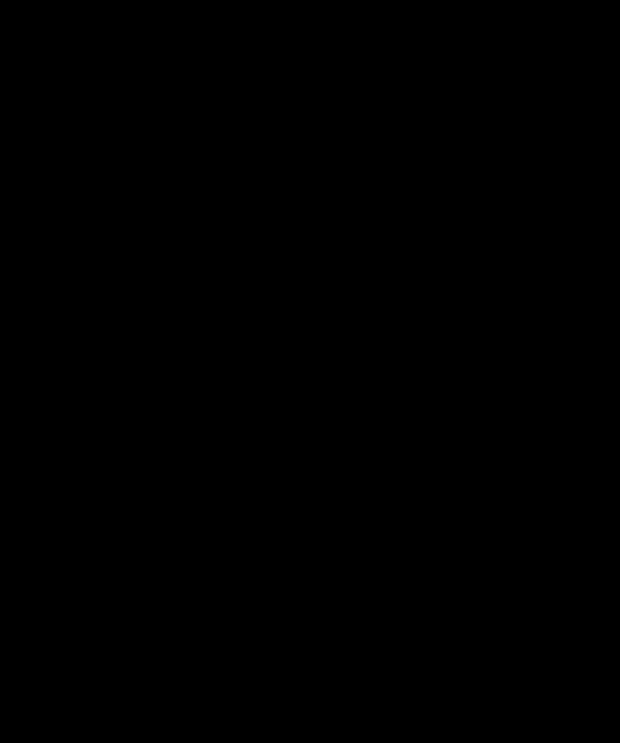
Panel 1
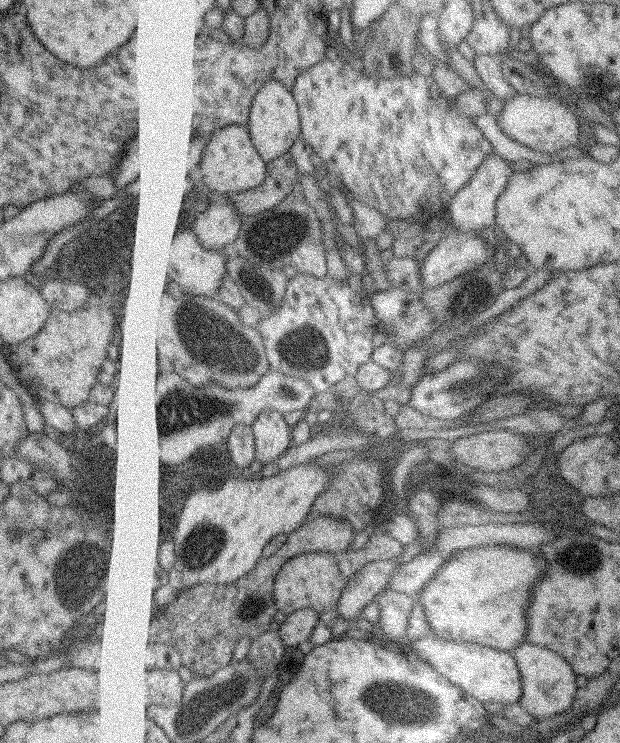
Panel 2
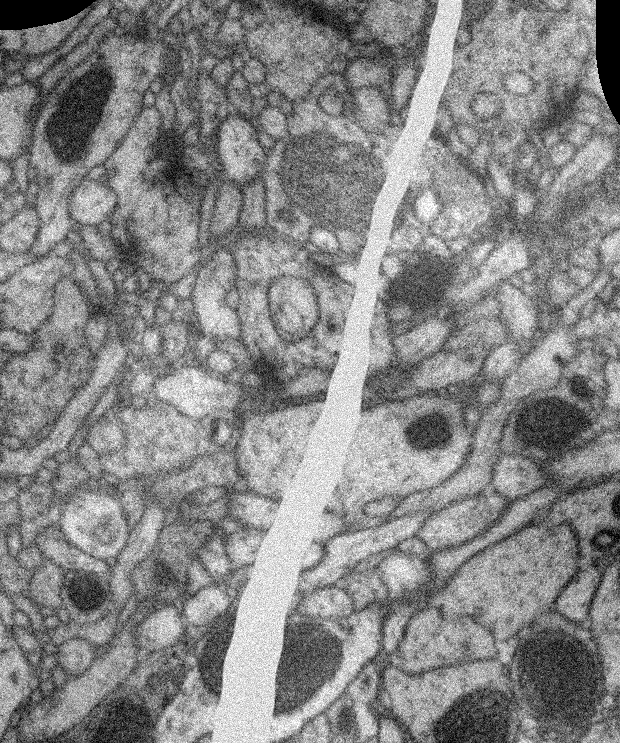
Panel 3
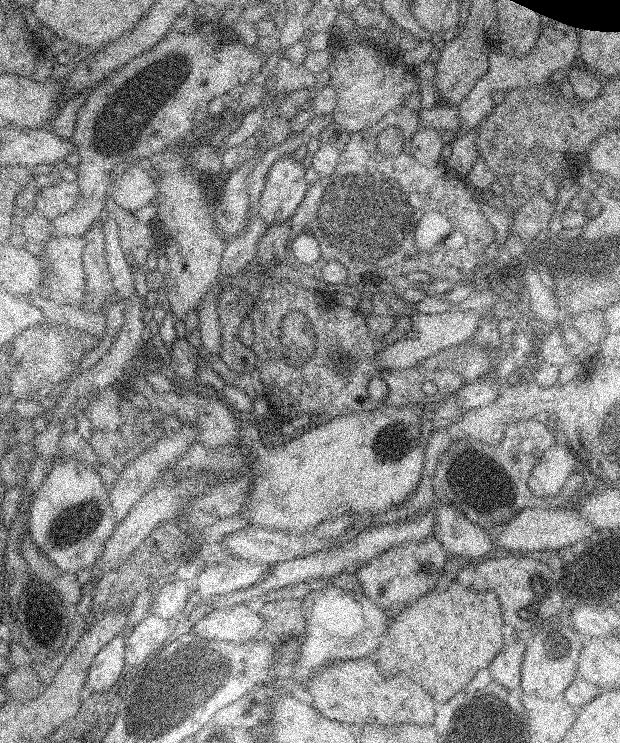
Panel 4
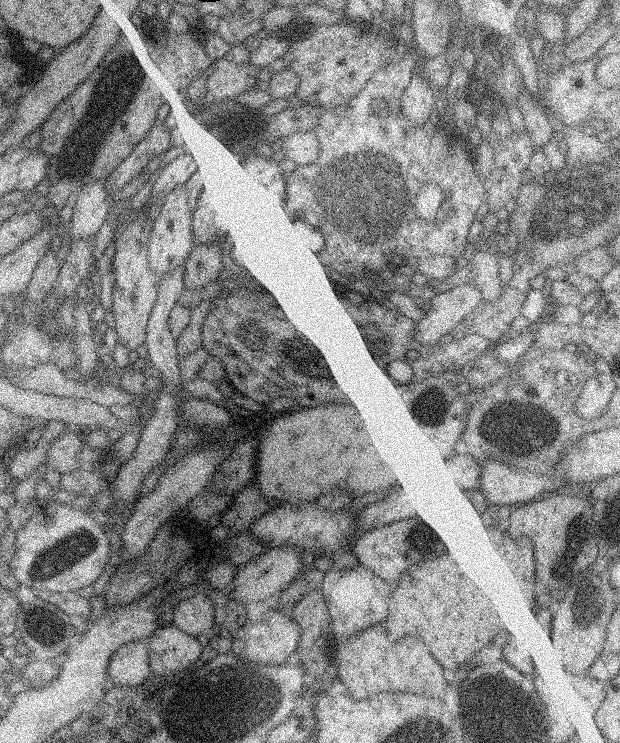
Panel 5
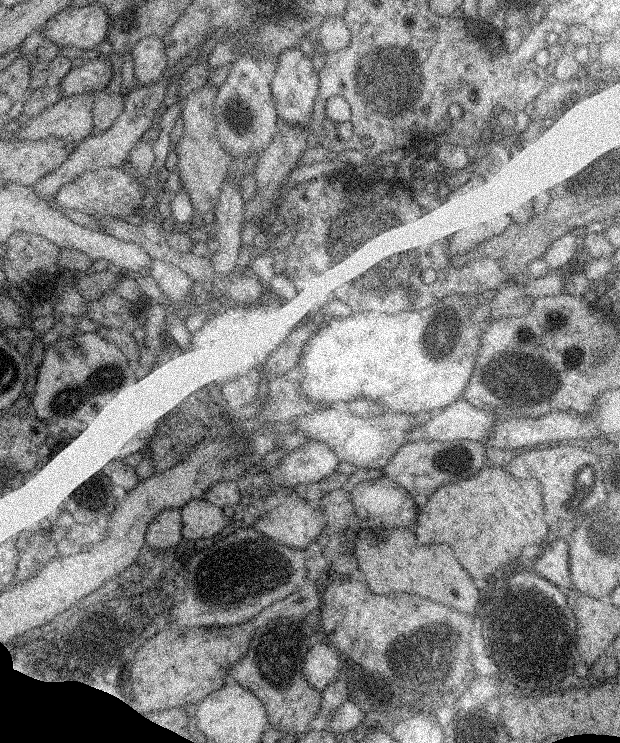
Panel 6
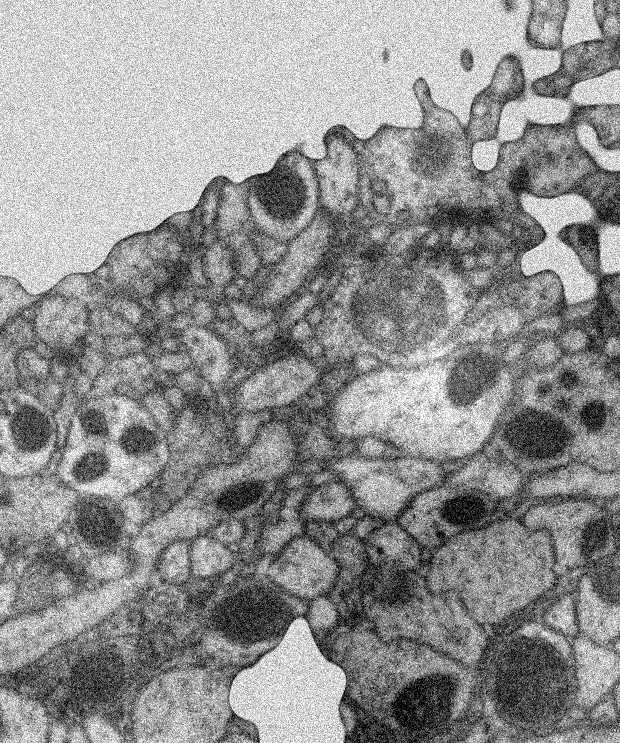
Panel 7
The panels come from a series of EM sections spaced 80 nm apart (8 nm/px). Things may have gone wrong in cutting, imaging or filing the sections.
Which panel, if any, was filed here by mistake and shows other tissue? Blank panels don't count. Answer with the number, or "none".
2

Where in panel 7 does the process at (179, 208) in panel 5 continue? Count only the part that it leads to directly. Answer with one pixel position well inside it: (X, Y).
(285, 198)

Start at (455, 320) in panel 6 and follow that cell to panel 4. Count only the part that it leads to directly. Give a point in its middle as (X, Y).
(375, 458)

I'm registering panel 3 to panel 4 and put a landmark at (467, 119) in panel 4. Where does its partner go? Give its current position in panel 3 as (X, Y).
(413, 67)

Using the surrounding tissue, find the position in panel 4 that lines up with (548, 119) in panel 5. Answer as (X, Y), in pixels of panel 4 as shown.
(583, 178)

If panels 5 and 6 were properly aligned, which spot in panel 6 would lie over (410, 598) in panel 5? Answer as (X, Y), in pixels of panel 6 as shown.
(439, 512)

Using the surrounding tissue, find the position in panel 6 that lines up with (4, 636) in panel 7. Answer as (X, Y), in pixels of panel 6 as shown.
(0, 605)

